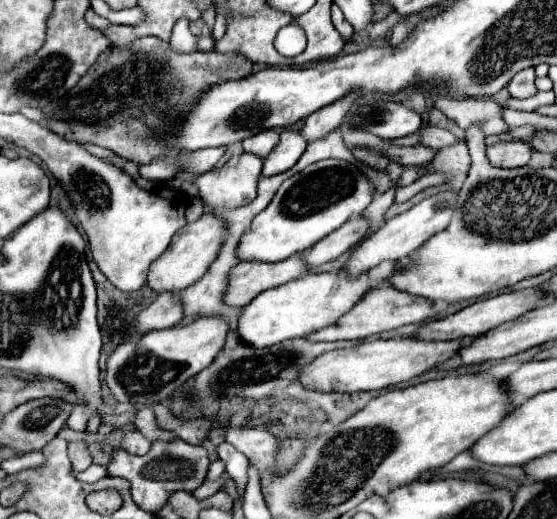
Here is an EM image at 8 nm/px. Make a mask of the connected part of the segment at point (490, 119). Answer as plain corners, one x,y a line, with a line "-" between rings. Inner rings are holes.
440,92
432,94
434,106
454,120
460,128
468,128
474,122
484,124
484,134
502,134
508,132
508,124
500,118
500,106
492,100
454,100

